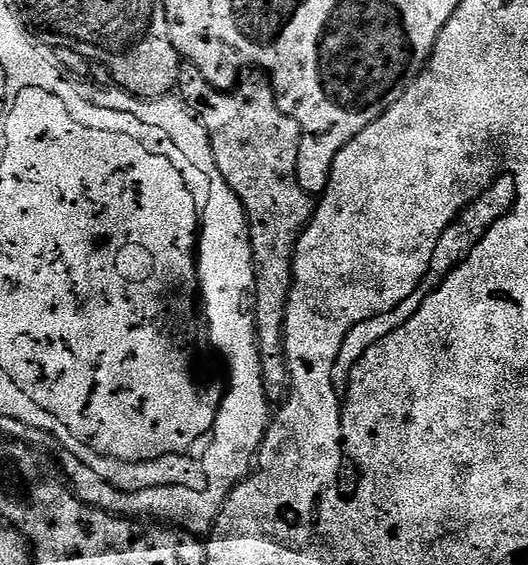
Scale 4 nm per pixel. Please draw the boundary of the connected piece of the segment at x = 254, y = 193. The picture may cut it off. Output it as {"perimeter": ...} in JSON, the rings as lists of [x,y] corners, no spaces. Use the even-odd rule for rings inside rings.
{"perimeter":[[[191,64],[181,65],[178,94],[185,98],[193,114],[199,117],[212,142],[212,155],[217,168],[222,172],[226,184],[236,193],[236,199],[244,206],[250,228],[252,255],[256,261],[256,289],[254,291],[254,313],[258,327],[258,342],[265,351],[281,345],[285,307],[288,293],[292,290],[292,261],[296,258],[296,245],[304,235],[304,229],[312,221],[314,213],[313,195],[307,194],[298,184],[300,168],[300,125],[286,112],[282,112],[276,92],[267,77],[245,77],[231,92],[216,90]]]}

